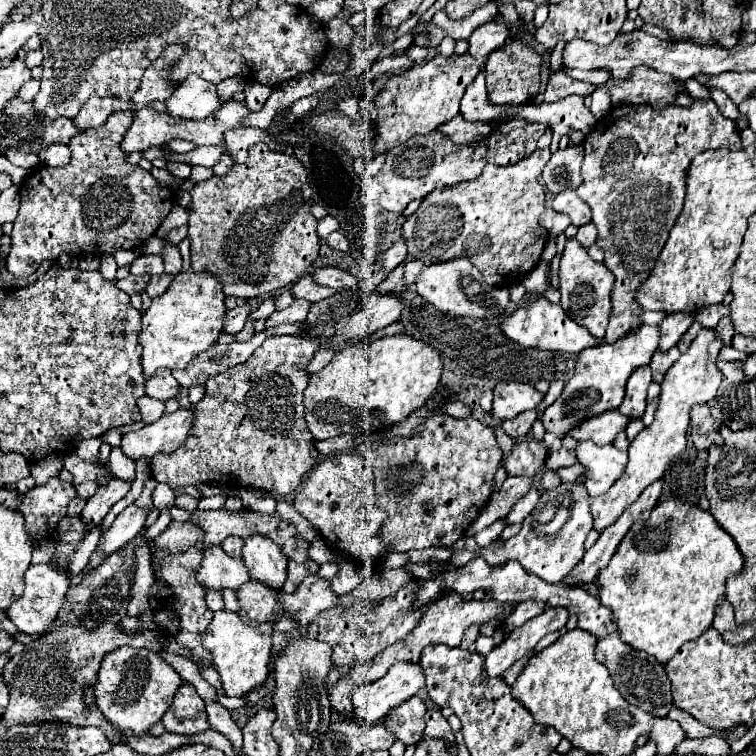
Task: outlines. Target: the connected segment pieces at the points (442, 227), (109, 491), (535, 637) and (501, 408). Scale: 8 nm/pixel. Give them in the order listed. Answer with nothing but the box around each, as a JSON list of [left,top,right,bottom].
[[402,148,550,288],[80,478,130,530],[484,608,568,676],[492,382,542,420]]

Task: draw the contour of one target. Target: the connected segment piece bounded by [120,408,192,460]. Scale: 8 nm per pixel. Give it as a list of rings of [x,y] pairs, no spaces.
[[[176,410],[140,430],[122,436],[122,452],[130,460],[152,460],[160,452],[176,450],[192,428],[192,410]]]

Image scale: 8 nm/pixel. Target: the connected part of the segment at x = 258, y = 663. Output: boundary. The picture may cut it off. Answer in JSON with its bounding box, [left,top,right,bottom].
[202,612,272,696]

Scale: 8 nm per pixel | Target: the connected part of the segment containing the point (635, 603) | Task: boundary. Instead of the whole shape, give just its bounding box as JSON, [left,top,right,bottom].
[596,500,742,662]

